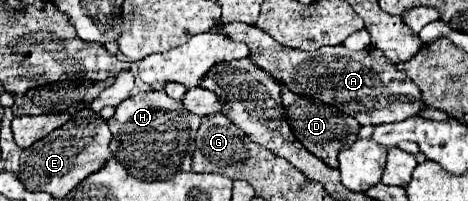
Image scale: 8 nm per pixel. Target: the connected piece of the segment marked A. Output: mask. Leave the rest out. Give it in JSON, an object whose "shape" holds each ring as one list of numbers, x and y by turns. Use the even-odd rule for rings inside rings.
{"shape":[[218,23,216,29,236,41,244,41,250,47,250,59,264,71,268,71,276,81,284,83,290,91,306,97,326,97,328,105,334,105,342,113,354,117,360,125,382,125,396,123,420,113,424,105,420,89,388,61,380,49,366,47,362,51,350,51,344,45,320,47,312,53,300,49,288,49,276,43,268,33,256,25,244,23]]}

